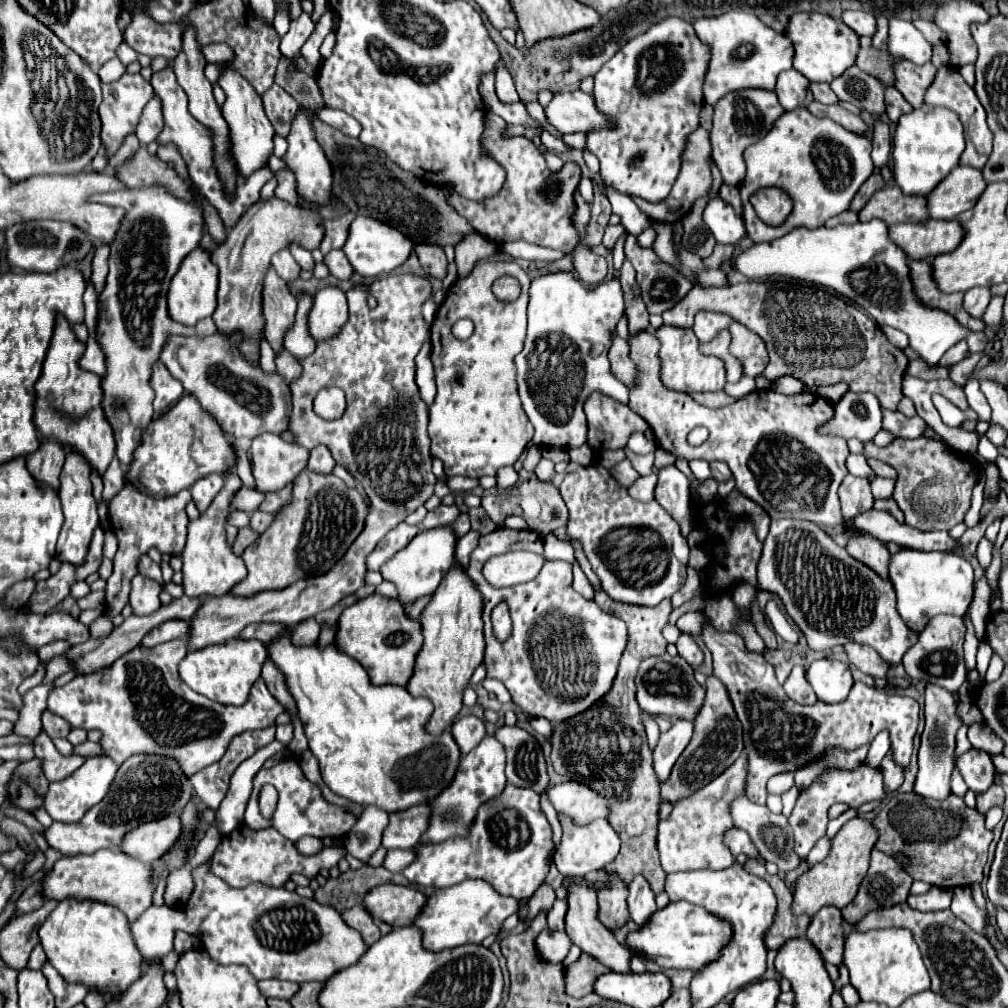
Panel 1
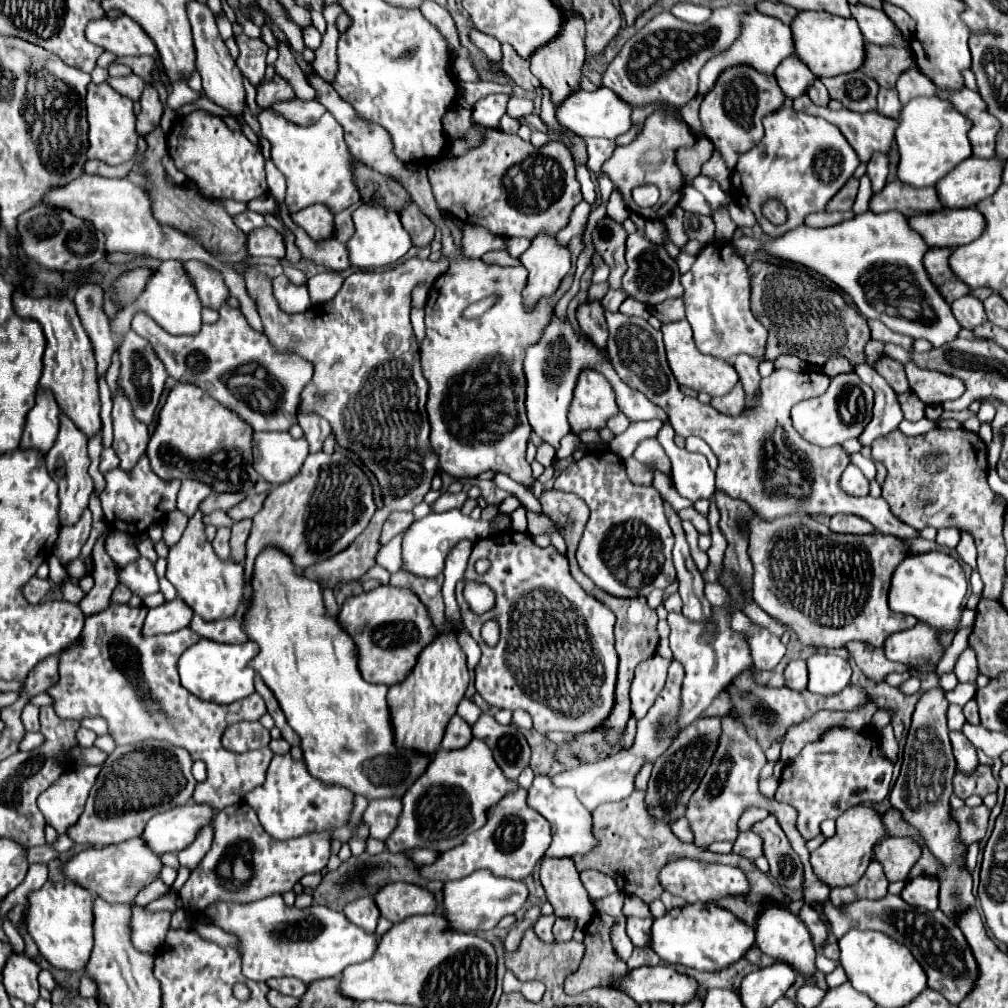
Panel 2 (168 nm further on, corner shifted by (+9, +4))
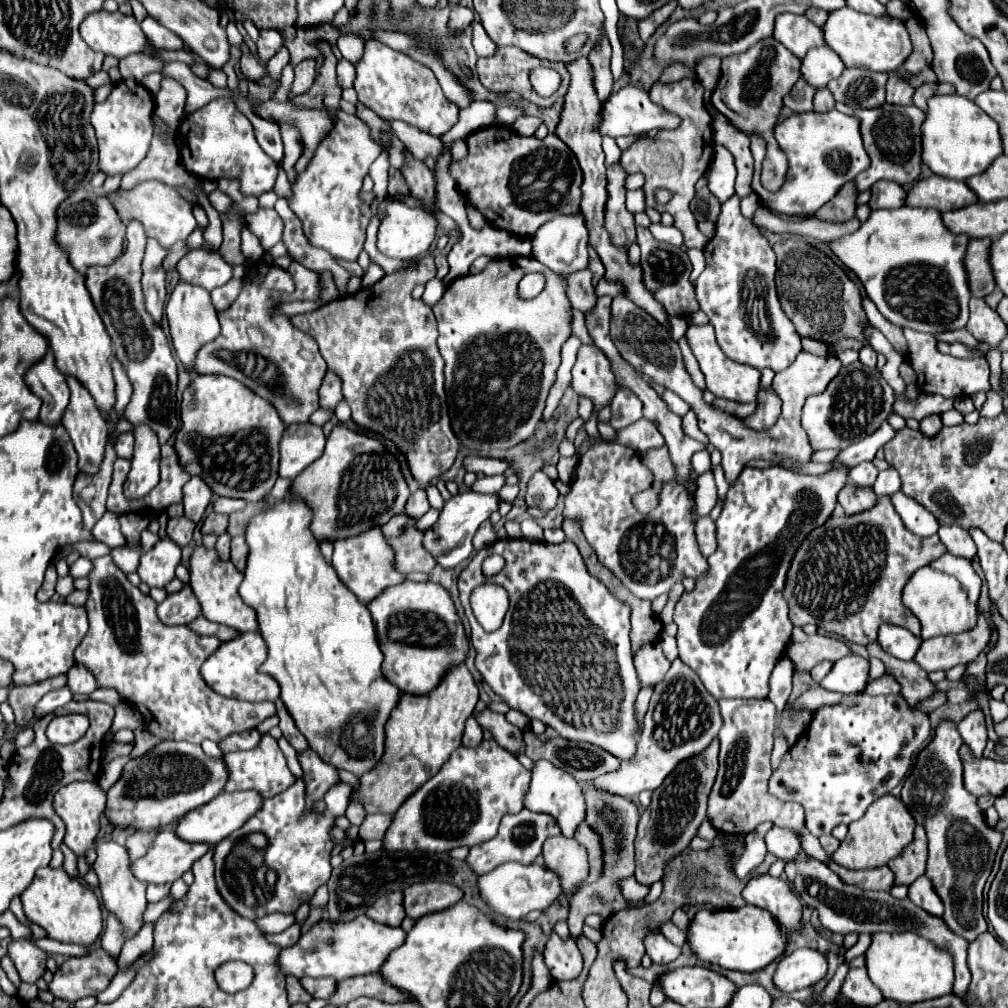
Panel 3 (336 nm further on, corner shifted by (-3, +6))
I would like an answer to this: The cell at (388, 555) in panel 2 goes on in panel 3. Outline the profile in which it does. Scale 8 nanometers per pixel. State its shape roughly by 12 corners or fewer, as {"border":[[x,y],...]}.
{"border":[[431,508],[416,522],[418,530],[430,528],[438,519],[440,511]]}

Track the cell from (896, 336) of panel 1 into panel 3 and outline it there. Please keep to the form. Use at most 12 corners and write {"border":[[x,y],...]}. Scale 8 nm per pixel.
{"border":[[904,328],[918,388],[944,398],[990,390],[980,358],[938,352],[932,334]]}

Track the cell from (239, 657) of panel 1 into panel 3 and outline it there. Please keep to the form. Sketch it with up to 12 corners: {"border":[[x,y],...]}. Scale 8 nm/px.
{"border":[[258,632],[222,642],[200,668],[220,696],[262,702],[280,696],[258,672],[266,642]]}

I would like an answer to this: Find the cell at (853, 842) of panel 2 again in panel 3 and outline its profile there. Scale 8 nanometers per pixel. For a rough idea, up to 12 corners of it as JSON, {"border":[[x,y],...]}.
{"border":[[886,794],[830,858],[850,870],[884,866],[912,842],[914,818]]}

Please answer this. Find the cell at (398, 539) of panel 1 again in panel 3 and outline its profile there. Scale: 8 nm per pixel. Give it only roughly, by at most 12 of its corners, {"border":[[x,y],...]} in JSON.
{"border":[[424,490],[408,498],[404,514],[416,520],[430,510]]}

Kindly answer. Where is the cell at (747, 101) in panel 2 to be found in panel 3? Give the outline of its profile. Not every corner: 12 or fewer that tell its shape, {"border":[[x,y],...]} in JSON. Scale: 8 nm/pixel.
{"border":[[764,38],[722,60],[714,108],[766,140],[760,180],[780,189],[786,156],[774,126],[800,60]]}

